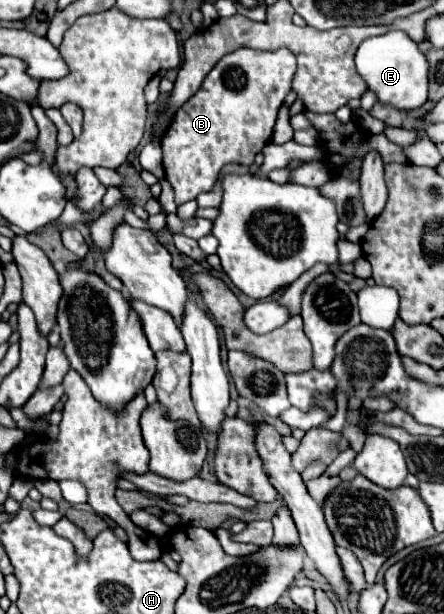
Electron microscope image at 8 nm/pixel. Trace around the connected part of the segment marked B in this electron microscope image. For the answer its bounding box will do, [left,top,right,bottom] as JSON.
[160,49,296,205]

